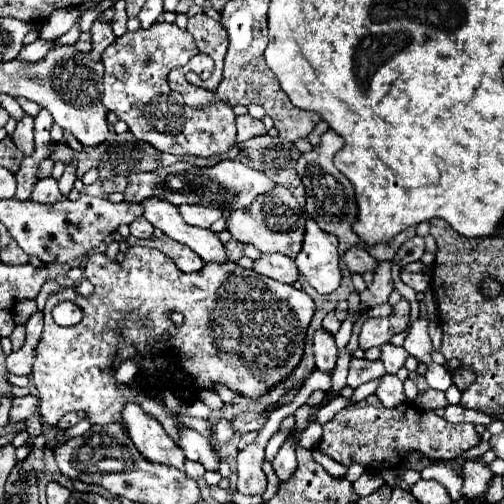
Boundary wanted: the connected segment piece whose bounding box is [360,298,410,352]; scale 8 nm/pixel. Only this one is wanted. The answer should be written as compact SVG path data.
M400 300L394 306L394 316L390 318L366 318L360 330L360 348L366 352L374 346L386 344L394 334L404 332L410 324L410 304L408 300Z

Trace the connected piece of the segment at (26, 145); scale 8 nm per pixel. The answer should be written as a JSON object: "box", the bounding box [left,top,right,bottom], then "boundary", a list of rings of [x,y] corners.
{"box":[12,114,34,156],"boundary":[[[24,114],[22,122],[18,122],[16,132],[12,134],[12,142],[16,144],[18,150],[22,150],[24,156],[34,154],[34,118]]]}

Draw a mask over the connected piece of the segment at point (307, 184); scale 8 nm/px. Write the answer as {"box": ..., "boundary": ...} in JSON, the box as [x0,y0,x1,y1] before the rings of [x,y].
{"box":[296,130,364,258],"boundary":[[[328,130],[320,144],[312,150],[312,152],[306,152],[300,156],[298,164],[296,164],[296,170],[298,170],[298,176],[302,178],[302,184],[306,188],[306,212],[308,216],[320,226],[320,230],[328,232],[328,234],[334,234],[338,238],[338,244],[340,244],[340,258],[344,256],[346,250],[350,250],[352,246],[358,246],[358,244],[364,244],[358,234],[352,230],[352,224],[356,222],[358,218],[358,204],[356,204],[356,194],[354,194],[354,188],[350,184],[350,180],[340,174],[334,166],[334,154],[344,146],[344,138],[338,136],[334,130]]]}

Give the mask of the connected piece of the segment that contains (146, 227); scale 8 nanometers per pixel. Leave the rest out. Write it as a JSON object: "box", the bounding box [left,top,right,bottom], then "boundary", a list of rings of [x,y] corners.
{"box":[130,218,154,238],"boundary":[[[136,218],[130,224],[130,234],[136,236],[136,238],[150,238],[154,234],[154,228],[146,218]]]}

